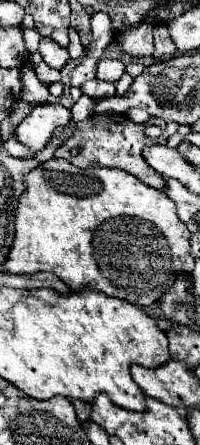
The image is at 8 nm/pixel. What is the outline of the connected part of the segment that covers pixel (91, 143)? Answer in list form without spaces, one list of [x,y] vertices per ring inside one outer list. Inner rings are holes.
[[[128,116],[126,122],[114,122],[114,118],[88,118],[84,122],[78,122],[74,128],[74,134],[62,142],[62,146],[56,148],[54,158],[66,158],[70,160],[74,166],[78,168],[88,168],[88,166],[106,166],[106,168],[120,168],[126,170],[128,174],[136,176],[138,180],[142,180],[144,184],[162,190],[164,188],[164,178],[158,176],[158,172],[152,172],[152,168],[148,168],[146,160],[142,158],[142,148],[147,145],[166,144],[166,136],[159,138],[148,138],[144,134],[148,124],[134,124]],[[78,148],[78,154],[72,156],[70,150]]]

